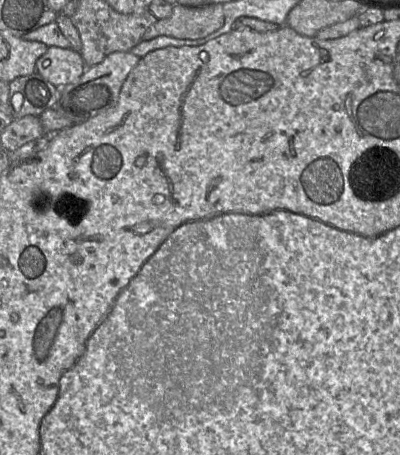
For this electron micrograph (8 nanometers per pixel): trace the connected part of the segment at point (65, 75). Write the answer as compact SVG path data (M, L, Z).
M56 46L48 47L35 66L36 72L57 88L75 83L87 68L79 52Z

